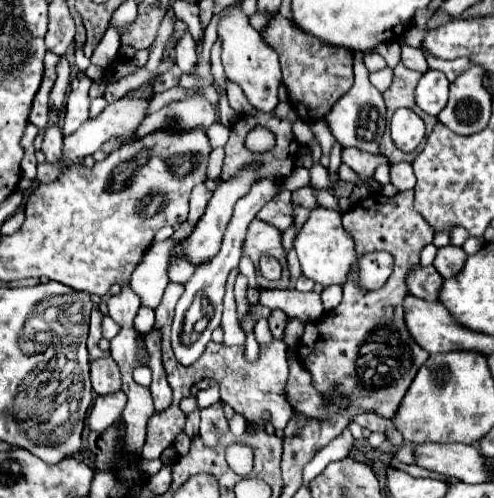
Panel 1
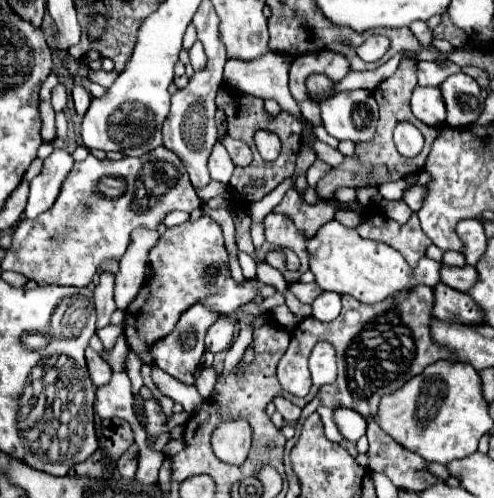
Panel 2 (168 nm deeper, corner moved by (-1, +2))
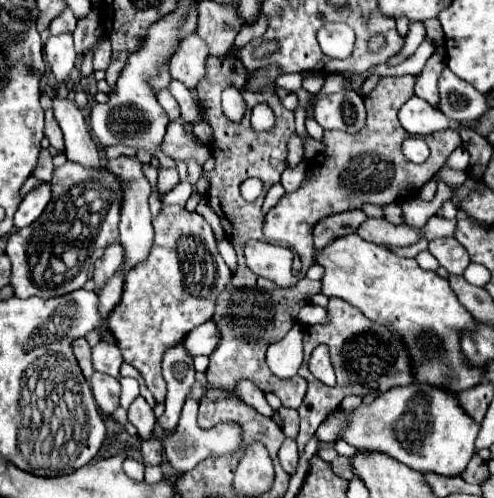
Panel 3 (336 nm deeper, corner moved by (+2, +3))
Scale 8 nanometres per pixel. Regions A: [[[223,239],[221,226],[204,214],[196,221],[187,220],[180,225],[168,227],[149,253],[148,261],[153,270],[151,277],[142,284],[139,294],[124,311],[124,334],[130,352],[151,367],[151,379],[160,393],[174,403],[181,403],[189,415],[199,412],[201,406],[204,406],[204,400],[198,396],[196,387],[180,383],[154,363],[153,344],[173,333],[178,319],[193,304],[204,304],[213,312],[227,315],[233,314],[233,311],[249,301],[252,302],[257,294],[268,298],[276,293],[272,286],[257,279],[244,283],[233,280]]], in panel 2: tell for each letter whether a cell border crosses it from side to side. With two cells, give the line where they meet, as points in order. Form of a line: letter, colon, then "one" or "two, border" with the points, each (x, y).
A: one

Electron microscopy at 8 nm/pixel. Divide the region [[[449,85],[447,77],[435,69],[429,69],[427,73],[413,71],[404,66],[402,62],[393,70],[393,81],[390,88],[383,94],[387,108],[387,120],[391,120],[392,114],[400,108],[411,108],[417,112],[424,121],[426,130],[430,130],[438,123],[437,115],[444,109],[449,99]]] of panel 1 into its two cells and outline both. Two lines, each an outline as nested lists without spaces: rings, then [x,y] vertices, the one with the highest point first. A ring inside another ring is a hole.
[[[402,62],[393,70],[393,81],[390,88],[383,94],[383,99],[387,108],[387,120],[391,120],[392,114],[400,108],[411,108],[417,112],[424,121],[426,130],[430,130],[438,123],[437,116],[428,115],[421,111],[416,104],[415,89],[422,73],[413,71],[404,66]]]
[[[429,69],[423,73],[415,89],[419,109],[428,115],[437,116],[449,99],[449,85],[447,77],[438,70]]]

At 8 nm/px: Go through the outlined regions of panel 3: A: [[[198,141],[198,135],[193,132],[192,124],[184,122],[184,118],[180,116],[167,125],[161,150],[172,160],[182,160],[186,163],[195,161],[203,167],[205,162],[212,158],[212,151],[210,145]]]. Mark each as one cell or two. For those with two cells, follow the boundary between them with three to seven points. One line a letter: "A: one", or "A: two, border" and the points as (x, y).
A: one

